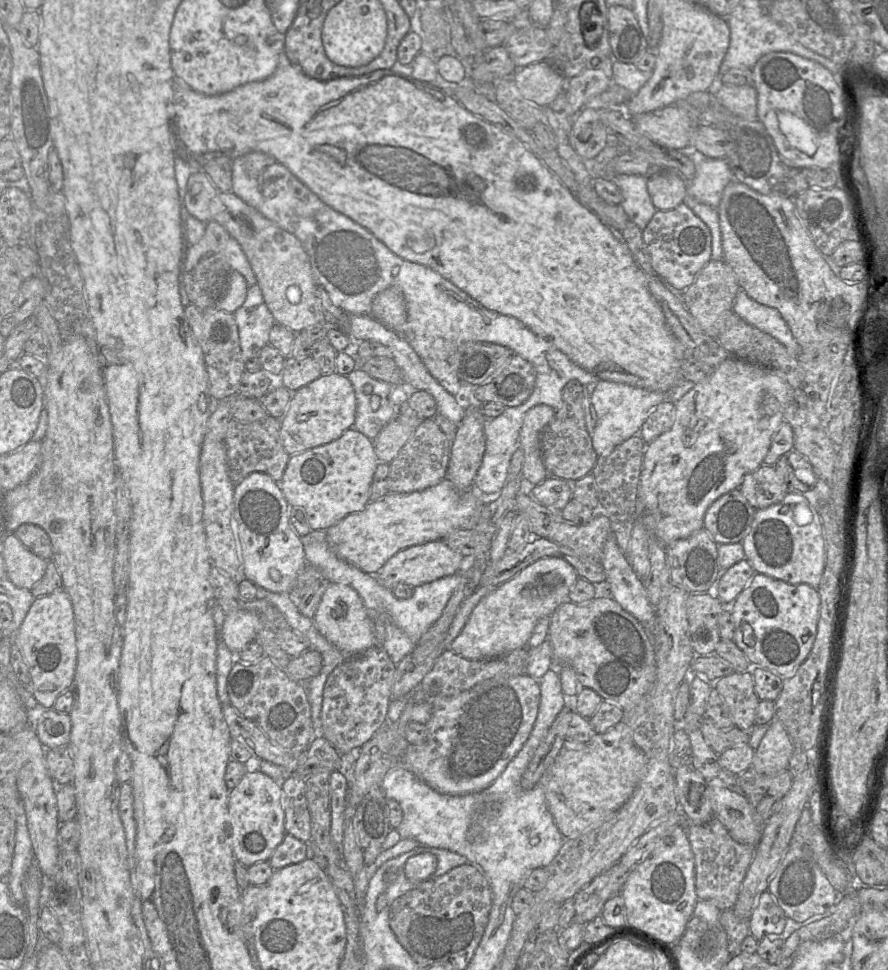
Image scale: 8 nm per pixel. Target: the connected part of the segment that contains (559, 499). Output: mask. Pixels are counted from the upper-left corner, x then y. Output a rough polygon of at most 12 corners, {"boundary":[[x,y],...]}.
{"boundary":[[549,476],[531,496],[554,512],[572,499],[576,481]]}

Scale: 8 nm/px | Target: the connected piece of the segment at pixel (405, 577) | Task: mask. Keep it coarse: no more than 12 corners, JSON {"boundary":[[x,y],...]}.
{"boundary":[[443,541],[406,548],[377,573],[390,590],[459,573],[467,560]]}

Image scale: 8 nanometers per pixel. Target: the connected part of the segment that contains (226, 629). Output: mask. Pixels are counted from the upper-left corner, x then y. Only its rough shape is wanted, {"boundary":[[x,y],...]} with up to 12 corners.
{"boundary":[[226,613],[221,638],[239,655],[255,641],[259,616]]}

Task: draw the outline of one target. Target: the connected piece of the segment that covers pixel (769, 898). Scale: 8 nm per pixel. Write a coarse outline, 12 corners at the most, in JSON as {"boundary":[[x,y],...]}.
{"boundary":[[763,892],[748,920],[758,941],[780,937],[786,916],[770,892]]}

